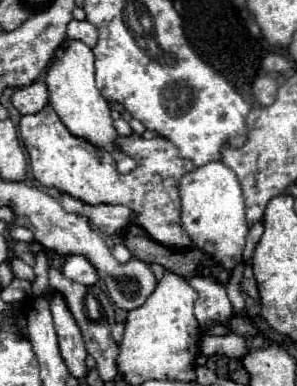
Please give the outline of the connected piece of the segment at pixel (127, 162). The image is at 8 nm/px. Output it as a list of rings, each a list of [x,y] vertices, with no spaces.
[[[68,39],[66,49],[56,49],[52,65],[46,69],[44,81],[48,85],[50,105],[56,111],[56,115],[62,119],[62,123],[68,127],[68,131],[72,135],[92,143],[98,149],[106,149],[114,157],[116,169],[120,173],[130,173],[136,167],[136,161],[132,157],[128,157],[124,151],[120,151],[120,145],[116,143],[116,139],[120,135],[112,125],[108,101],[102,97],[102,93],[98,91],[98,87],[94,83],[94,55],[92,55],[92,49],[82,41]]]

